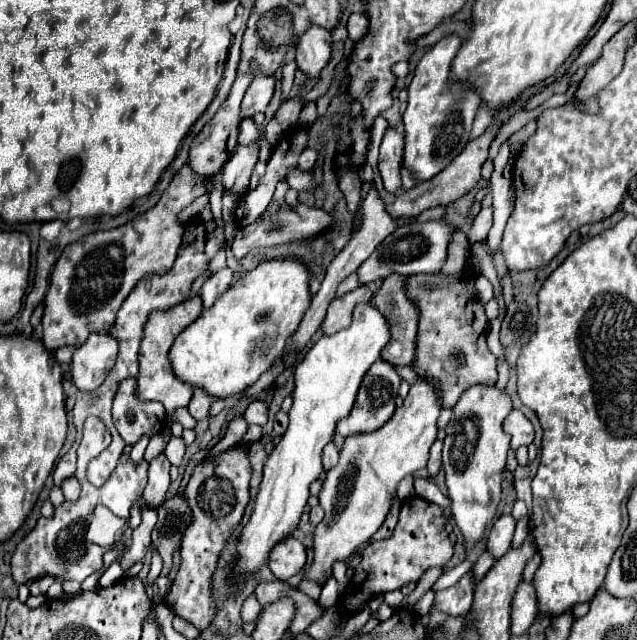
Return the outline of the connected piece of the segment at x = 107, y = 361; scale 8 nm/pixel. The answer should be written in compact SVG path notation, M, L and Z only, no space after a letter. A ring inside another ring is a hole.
M91 334L83 346L73 352L71 378L83 392L97 390L115 366L117 346L107 334Z

